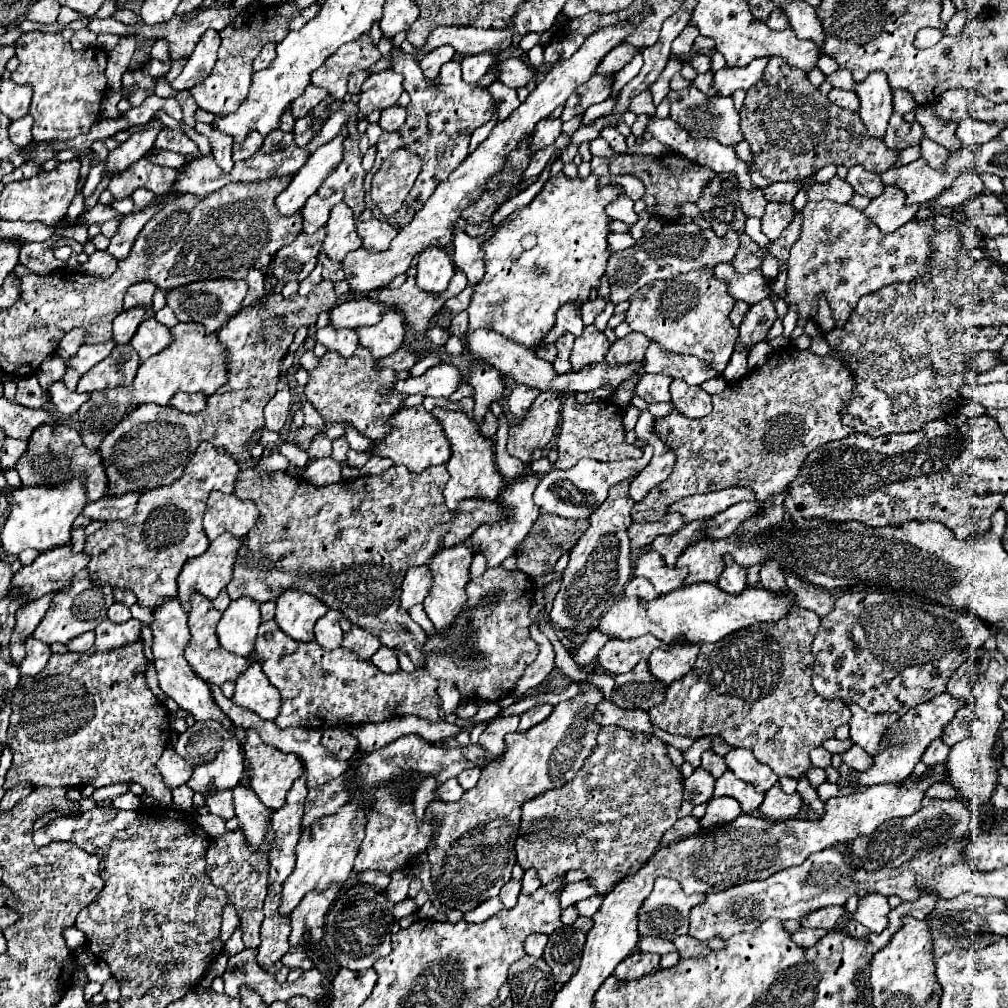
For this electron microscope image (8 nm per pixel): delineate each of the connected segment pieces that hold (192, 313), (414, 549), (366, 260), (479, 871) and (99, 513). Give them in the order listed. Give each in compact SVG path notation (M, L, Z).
M206 280L206 282L192 282L182 288L170 290L166 294L168 306L174 310L180 322L200 322L206 328L206 334L218 332L228 320L242 308L242 300L248 292L248 284L244 280Z
M392 466L380 476L360 476L354 482L336 482L328 486L314 486L302 478L290 478L286 472L274 476L256 474L252 468L242 470L236 480L234 494L250 500L258 508L258 524L248 532L242 550L234 564L234 578L226 586L232 600L248 596L256 602L276 600L282 590L296 588L320 598L328 608L336 608L352 624L374 632L384 646L402 648L410 654L416 666L422 666L422 644L426 632L410 618L406 610L400 610L400 584L408 568L426 564L428 558L442 546L454 546L466 542L480 524L496 524L508 518L510 508L502 500L468 498L462 500L456 512L450 512L444 504L442 490L448 480L446 466L428 468L422 474L412 474L402 466Z
M634 20L632 24L626 26L614 26L614 28L602 28L598 32L594 32L592 36L586 38L586 42L578 48L576 54L572 54L568 60L564 62L556 62L546 76L542 78L542 82L530 92L530 96L502 122L498 122L494 126L494 130L490 132L490 136L474 150L468 154L468 158L448 176L448 180L440 182L436 192L430 196L430 200L424 204L424 208L412 218L412 222L408 226L404 226L398 236L392 240L390 248L384 252L368 252L364 248L358 248L354 252L350 252L342 266L346 272L346 280L350 284L350 290L354 292L368 292L368 290L376 290L376 288L384 288L388 282L392 282L398 274L404 274L412 262L412 258L416 254L420 254L422 250L426 250L428 246L440 246L446 248L452 238L454 238L454 222L460 218L460 214L474 204L474 200L478 200L478 196L482 196L482 192L486 190L486 184L492 176L496 176L498 172L502 172L504 162L508 158L508 154L518 148L520 140L524 140L524 136L528 136L534 126L548 118L548 114L564 104L568 100L568 96L582 84L586 82L592 74L594 68L598 66L598 62L612 50L616 48L638 24L640 20Z
M584 680L578 682L582 692L566 702L560 702L554 706L552 714L548 716L546 722L536 724L534 728L526 732L514 732L506 736L506 752L496 760L490 762L482 768L480 780L474 788L466 790L462 794L462 800L456 802L430 802L424 820L432 824L434 836L432 842L426 848L428 862L432 866L432 882L434 882L434 892L440 898L442 904L448 908L468 912L482 904L484 900L498 896L500 888L510 880L512 866L516 864L516 854L514 854L514 840L518 836L520 828L520 804L524 800L530 800L546 790L554 790L562 786L564 782L572 780L576 772L582 768L590 752L594 750L596 736L600 732L600 724L594 720L594 708L602 702L604 694L600 688L596 688L592 682Z
M136 492L118 496L118 498L100 498L96 502L88 502L84 506L82 516L88 516L98 522L128 518L130 512L134 512L134 508L136 508L138 498L140 498L140 494L136 494Z

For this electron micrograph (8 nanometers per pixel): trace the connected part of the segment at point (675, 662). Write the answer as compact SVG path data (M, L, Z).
M674 642L668 644L666 650L658 648L658 652L650 654L650 672L664 684L672 684L674 680L682 678L696 662L698 644L690 642Z

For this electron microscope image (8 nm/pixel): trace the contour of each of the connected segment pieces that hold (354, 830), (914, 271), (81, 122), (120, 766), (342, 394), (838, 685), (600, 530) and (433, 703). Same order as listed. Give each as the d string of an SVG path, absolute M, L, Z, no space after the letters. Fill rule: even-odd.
M350 802L342 806L336 814L320 818L318 824L310 832L302 832L300 842L296 846L296 868L286 878L286 884L282 884L282 900L280 900L280 912L282 916L290 916L290 912L302 902L302 898L308 892L324 892L326 888L334 884L344 884L352 872L358 848L364 840L364 828L366 828L366 810L358 806L356 802Z
M808 202L802 210L802 236L794 242L790 248L788 258L788 280L786 280L786 302L794 304L798 308L798 318L814 320L818 312L818 300L820 296L826 298L832 310L832 318L836 322L836 328L846 324L848 316L852 314L858 300L866 294L878 292L884 286L890 286L894 282L910 282L916 278L922 278L930 272L930 256L934 254L934 248L930 246L930 236L934 230L934 216L926 220L910 220L906 226L900 226L892 234L882 234L880 228L864 216L862 210L850 206L850 204L836 204L836 202Z
M26 32L14 46L20 64L12 72L12 80L16 84L28 84L34 90L30 104L34 142L70 140L78 134L86 134L100 116L100 104L106 90L106 52L100 48L74 50L60 34L44 32Z
M134 642L112 652L52 654L38 676L20 678L12 698L8 728L8 746L14 752L14 760L6 774L4 788L14 788L22 782L70 788L102 788L116 782L138 782L144 788L144 794L154 798L158 806L172 806L170 788L164 786L156 768L156 762L170 742L170 716L166 706L146 686L144 666L144 648L140 642Z
M358 348L352 358L342 358L338 352L326 352L318 366L308 372L310 380L304 386L304 396L308 402L322 414L325 428L319 429L308 425L298 428L293 442L306 451L313 437L324 432L334 424L340 422L350 422L356 426L358 432L362 432L370 440L380 440L388 434L386 420L390 414L398 412L400 402L406 398L404 394L394 390L396 382L396 372L386 368L386 370L376 370L376 360L366 348Z
M870 590L844 592L834 610L822 618L822 626L812 642L812 686L828 700L842 698L846 704L854 702L866 712L896 712L902 716L908 712L908 708L944 694L948 678L954 674L954 670L968 656L976 656L978 648L988 640L988 636L990 630L984 620L978 620L978 616L950 610L932 600Z
M632 478L618 482L610 488L608 498L600 508L590 516L590 528L578 544L570 550L570 562L564 570L560 592L554 598L554 606L550 610L550 618L558 628L584 632L596 628L602 612L612 608L622 596L622 588L632 576L630 564L630 540L628 540L628 524L632 522L630 510L634 500L628 496L628 484Z
M490 568L482 576L472 578L466 584L468 600L464 608L468 610L470 618L470 632L464 638L464 644L460 648L462 654L446 652L446 654L424 654L424 666L416 668L414 672L392 672L384 674L380 672L372 662L358 660L354 652L346 648L336 650L324 650L316 640L312 642L298 642L290 640L274 620L262 622L256 636L256 652L262 662L262 670L268 676L268 680L280 690L282 706L280 716L274 720L278 728L288 726L300 726L300 728L334 728L334 726L354 726L362 722L384 722L394 716L418 716L424 720L438 720L440 718L440 696L436 692L438 684L442 680L452 680L458 688L460 696L464 700L486 700L486 702L500 702L502 698L510 696L518 680L522 678L524 670L534 662L538 656L536 642L528 636L530 626L530 608L534 602L536 586L534 582L520 570L506 570Z

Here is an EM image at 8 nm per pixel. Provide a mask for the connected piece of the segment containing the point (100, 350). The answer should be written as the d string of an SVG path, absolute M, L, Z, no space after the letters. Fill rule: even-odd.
M108 340L108 342L104 342L104 344L84 344L84 346L80 346L80 350L76 352L76 356L72 356L72 358L68 360L68 368L76 370L76 372L82 376L82 374L86 374L86 372L90 370L90 366L98 364L100 360L104 360L104 358L112 352L114 346L116 346L116 344L114 344L112 340Z

